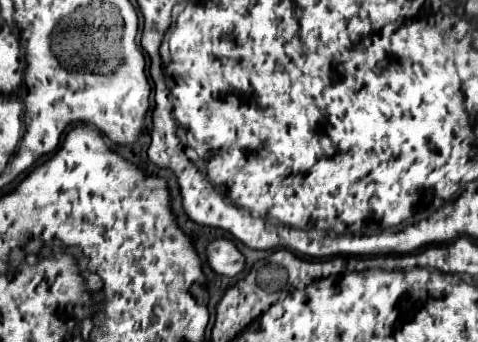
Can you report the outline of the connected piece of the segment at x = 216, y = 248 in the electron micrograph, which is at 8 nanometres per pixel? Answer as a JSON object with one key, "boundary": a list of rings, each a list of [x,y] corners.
{"boundary":[[[215,239],[213,243],[209,243],[207,259],[213,271],[217,271],[219,275],[235,277],[245,269],[245,257],[227,239]]]}

